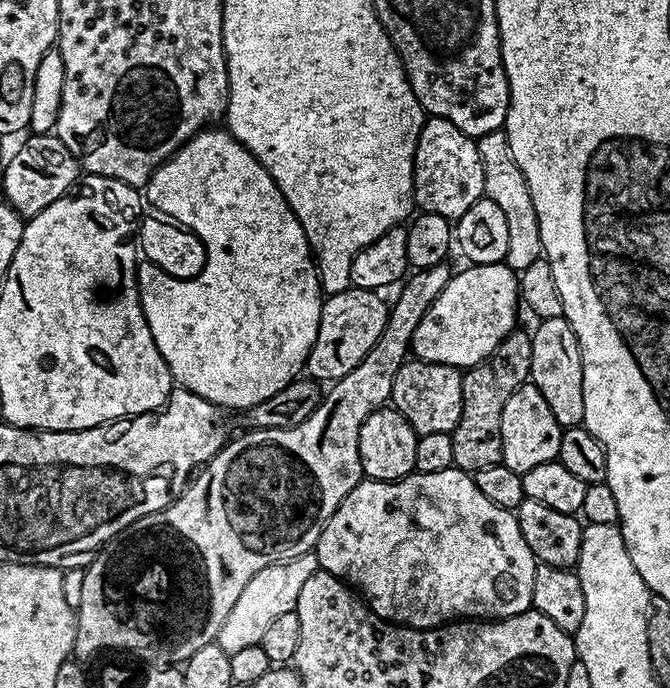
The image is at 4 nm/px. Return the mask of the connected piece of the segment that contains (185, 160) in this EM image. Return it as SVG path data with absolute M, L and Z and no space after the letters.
M212 126L207 130L191 136L185 144L177 150L164 163L158 165L154 174L148 180L146 193L148 200L153 204L155 211L161 217L167 218L172 223L188 229L204 243L204 251L208 254L208 261L204 269L189 280L179 280L170 274L166 274L158 266L144 262L136 269L136 281L140 287L140 301L142 310L146 314L146 322L150 326L150 334L154 334L154 342L170 370L173 381L179 387L198 394L198 398L206 398L212 404L217 404L221 410L228 408L241 408L247 410L253 408L258 402L266 402L273 394L278 394L287 384L291 384L305 371L308 355L314 346L314 338L318 338L318 322L320 321L320 305L322 293L320 290L320 279L316 273L316 262L312 254L312 248L306 242L306 234L286 198L282 198L282 190L270 178L266 166L242 146L242 142L235 140L223 127Z

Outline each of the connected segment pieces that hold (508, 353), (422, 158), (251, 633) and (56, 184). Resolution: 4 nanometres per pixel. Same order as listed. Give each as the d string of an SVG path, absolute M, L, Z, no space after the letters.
M513 330L487 360L463 373L462 418L458 418L458 426L452 431L454 465L462 472L473 474L503 465L502 409L514 390L529 383L532 370L532 337L520 331Z
M428 116L418 134L412 171L412 195L420 212L442 214L453 222L459 220L474 202L484 196L482 158L476 140L467 136L454 122L441 116Z
M315 551L302 554L285 564L266 566L266 570L258 570L250 582L246 582L246 590L238 594L238 602L234 602L234 610L226 614L226 622L222 622L222 630L218 643L223 652L234 653L244 650L246 646L260 643L262 634L278 618L278 614L295 612L298 594L302 594L302 586L320 568Z
M32 134L29 137L29 140L9 158L8 165L4 168L3 199L25 218L42 214L42 210L46 210L50 202L58 202L58 198L73 191L77 183L76 175L81 175L82 172L74 154L70 154L70 150L62 146L55 134Z

